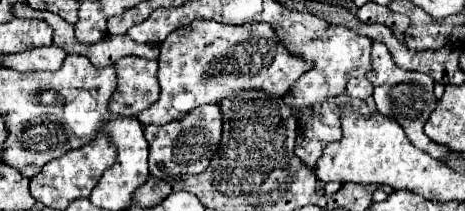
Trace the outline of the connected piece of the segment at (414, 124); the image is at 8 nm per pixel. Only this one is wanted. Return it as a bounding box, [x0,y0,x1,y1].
[369,42,449,162]

